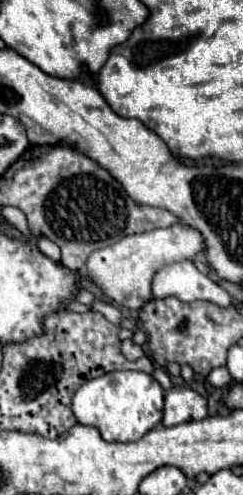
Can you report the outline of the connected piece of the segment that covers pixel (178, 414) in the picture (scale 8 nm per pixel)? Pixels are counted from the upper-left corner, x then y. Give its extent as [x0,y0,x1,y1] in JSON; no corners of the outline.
[164,387,208,427]

